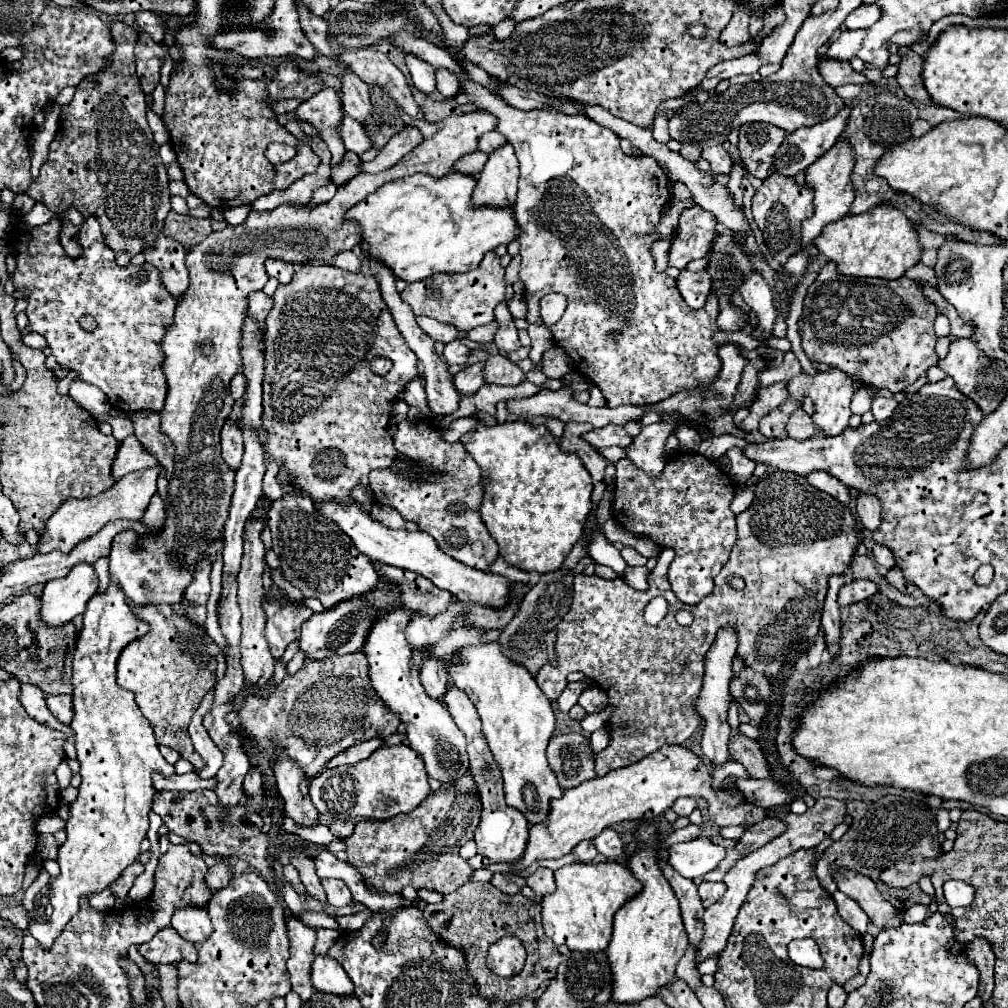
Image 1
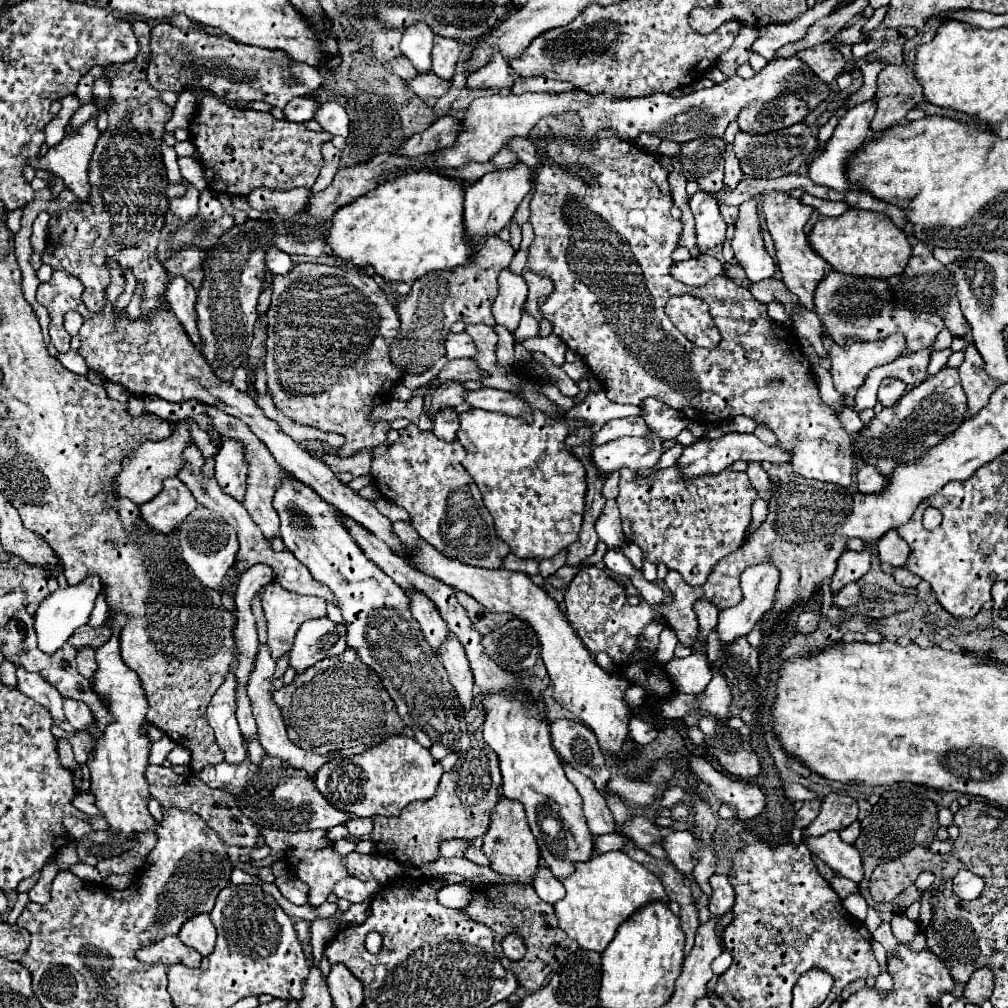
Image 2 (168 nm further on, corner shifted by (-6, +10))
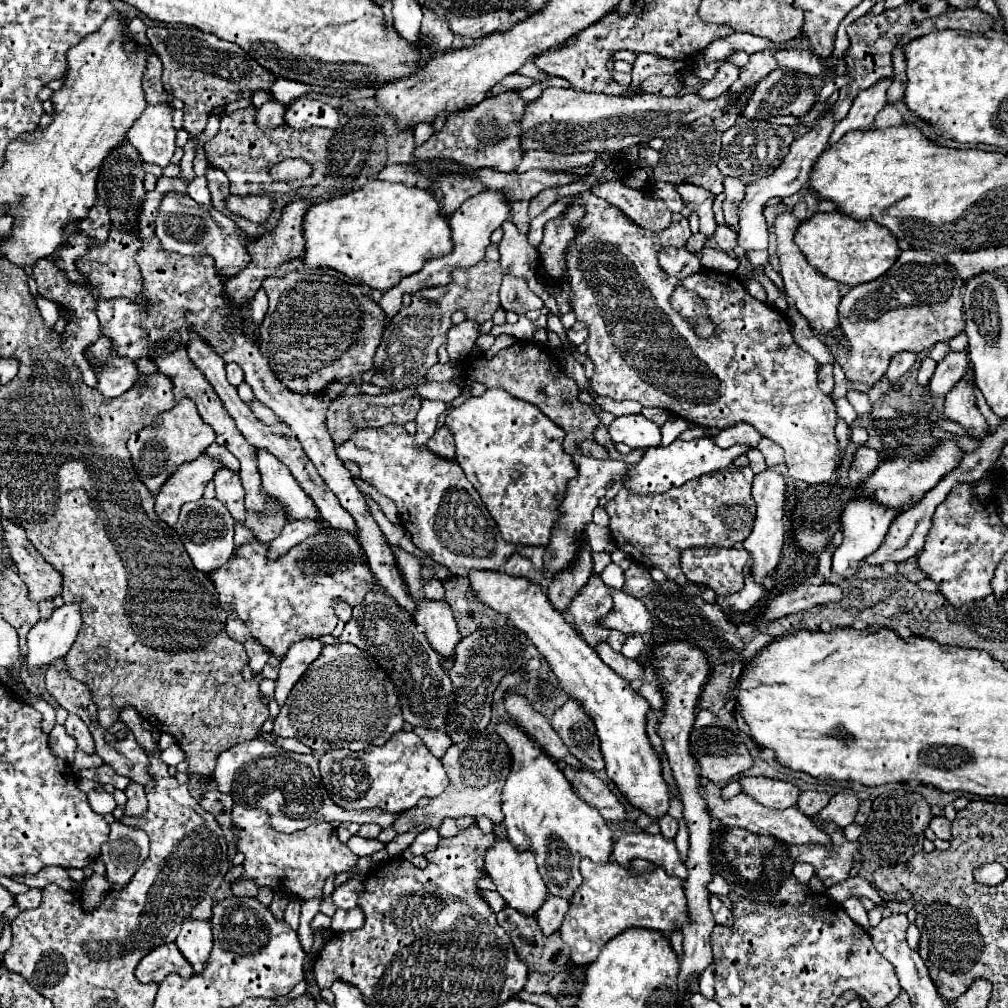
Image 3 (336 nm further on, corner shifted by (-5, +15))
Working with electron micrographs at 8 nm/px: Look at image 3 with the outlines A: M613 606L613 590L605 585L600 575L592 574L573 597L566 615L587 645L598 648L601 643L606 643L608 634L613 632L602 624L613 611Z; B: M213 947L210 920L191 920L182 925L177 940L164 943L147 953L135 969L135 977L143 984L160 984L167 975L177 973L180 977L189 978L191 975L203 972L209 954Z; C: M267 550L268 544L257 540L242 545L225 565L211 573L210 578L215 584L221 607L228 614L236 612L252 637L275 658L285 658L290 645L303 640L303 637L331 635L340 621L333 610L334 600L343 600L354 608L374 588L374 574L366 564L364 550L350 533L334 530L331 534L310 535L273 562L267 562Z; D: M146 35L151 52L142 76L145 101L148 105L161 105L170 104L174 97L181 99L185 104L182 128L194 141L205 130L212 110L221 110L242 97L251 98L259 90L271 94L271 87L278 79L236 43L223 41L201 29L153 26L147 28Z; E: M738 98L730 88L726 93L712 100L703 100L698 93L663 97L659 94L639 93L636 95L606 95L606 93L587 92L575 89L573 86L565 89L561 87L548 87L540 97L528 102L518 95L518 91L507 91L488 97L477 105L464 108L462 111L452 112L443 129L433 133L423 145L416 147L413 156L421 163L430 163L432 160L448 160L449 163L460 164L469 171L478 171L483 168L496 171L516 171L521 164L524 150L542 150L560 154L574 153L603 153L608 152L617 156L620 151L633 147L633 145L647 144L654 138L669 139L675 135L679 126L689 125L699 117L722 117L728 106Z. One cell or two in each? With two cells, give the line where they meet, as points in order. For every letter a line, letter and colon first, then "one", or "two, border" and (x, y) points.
A: one
B: two, border (174, 941), (184, 957), (194, 973)
C: one
D: two, border (150, 52), (160, 61), (161, 85), (173, 97)
E: two, border (527, 101), (518, 122), (520, 145), (524, 149)

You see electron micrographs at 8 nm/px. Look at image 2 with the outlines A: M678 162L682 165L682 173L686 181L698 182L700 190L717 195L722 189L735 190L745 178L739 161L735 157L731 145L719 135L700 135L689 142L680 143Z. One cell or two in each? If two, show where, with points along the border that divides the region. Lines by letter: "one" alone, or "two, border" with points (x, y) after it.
A: two, border (728, 144), (724, 152), (724, 173), (722, 178), (724, 187)

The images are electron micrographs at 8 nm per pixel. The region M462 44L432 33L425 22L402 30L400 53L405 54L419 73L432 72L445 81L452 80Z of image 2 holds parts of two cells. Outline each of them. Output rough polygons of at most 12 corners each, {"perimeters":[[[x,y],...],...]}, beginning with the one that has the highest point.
{"perimeters":[[[425,22],[402,30],[400,53],[431,72],[435,34]],[[435,35],[431,72],[452,80],[462,44]]]}

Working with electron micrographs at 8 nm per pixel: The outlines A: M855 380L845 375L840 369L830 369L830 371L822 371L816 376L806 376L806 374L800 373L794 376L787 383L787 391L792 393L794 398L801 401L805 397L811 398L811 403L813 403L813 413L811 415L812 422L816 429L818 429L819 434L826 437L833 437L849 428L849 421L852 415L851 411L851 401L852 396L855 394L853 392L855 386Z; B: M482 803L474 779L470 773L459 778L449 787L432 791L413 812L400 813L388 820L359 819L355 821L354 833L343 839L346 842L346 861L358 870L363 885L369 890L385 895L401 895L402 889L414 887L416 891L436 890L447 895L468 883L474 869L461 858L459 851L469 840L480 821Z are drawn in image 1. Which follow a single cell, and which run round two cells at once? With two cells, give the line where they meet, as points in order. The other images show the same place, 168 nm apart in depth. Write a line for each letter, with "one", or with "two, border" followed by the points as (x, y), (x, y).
A: one
B: one

